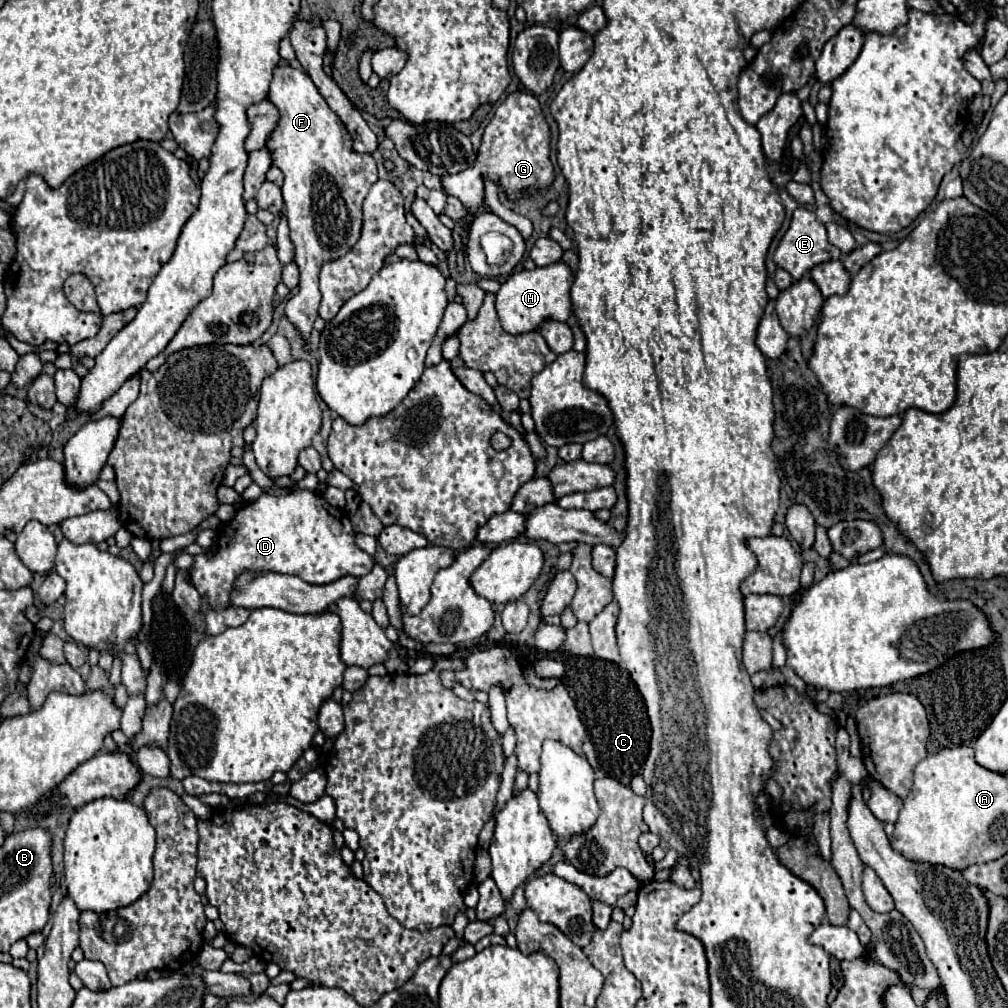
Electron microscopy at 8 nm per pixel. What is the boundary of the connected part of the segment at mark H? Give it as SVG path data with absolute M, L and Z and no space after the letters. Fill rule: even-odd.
M558 261L548 267L536 267L532 271L518 271L512 273L496 293L496 311L500 315L504 331L518 335L536 331L542 321L566 321L572 313L570 307L570 285L572 285L572 271L566 263Z

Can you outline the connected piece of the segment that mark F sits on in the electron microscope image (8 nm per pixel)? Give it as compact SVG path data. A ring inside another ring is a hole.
M290 63L276 65L274 79L268 91L268 101L276 105L280 119L276 129L268 135L266 147L272 153L272 163L280 167L280 171L284 173L282 195L286 203L290 239L294 243L294 263L298 265L300 271L300 285L298 285L300 291L286 303L286 317L298 327L304 339L308 339L320 307L320 289L318 289L320 269L324 263L344 257L344 253L348 253L348 249L352 249L352 245L356 245L356 241L360 239L362 203L370 187L378 181L378 169L370 153L356 153L352 149L352 137L346 125L340 121L340 117L336 117L336 113L332 113L324 97L316 89L314 81L302 69L296 69Z

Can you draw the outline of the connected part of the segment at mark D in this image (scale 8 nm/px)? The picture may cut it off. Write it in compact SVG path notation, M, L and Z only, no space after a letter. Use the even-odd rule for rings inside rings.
M296 489L286 495L268 495L262 493L256 501L246 503L244 507L236 509L236 515L228 523L218 525L218 537L216 537L216 553L200 553L194 555L194 563L188 569L188 579L192 581L194 589L208 599L210 609L220 611L228 607L228 593L232 593L232 581L248 569L256 569L262 573L284 573L284 575L296 575L306 583L312 585L326 585L332 581L338 581L344 575L356 575L364 577L372 571L374 559L364 553L354 543L354 529L348 519L348 513L344 509L336 509L326 503L322 493L308 491L308 489Z

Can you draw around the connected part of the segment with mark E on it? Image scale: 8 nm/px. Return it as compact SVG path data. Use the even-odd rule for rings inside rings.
M798 207L792 215L792 223L788 227L788 231L784 233L780 245L776 247L774 251L774 263L788 271L796 281L802 279L814 265L818 263L826 263L826 261L834 261L834 259L840 259L840 251L828 241L826 237L826 227L824 223L820 223L816 219L816 213L814 211L808 211L806 207Z

